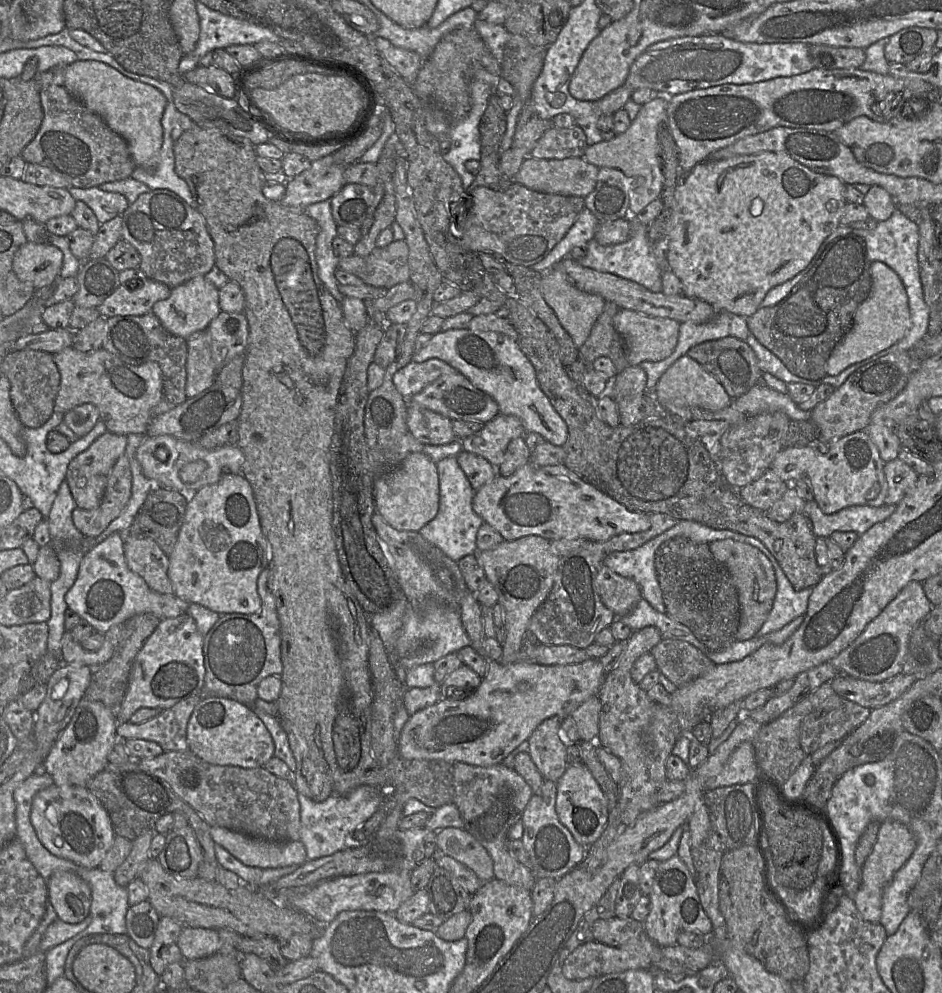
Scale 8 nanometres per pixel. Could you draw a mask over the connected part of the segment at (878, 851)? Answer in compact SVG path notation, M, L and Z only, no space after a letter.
M885 821L881 824L872 852L861 868L860 888L853 898L858 911L865 920L880 923L884 890L896 872L909 860L915 848L916 839L905 825L896 821Z

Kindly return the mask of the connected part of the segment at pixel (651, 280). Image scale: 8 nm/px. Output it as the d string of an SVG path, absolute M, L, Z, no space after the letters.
M628 216L628 221L630 223L630 237L627 241L603 246L592 239L588 242L586 256L576 259L576 261L584 267L634 281L651 292L662 292L662 273L666 269L665 245L656 247L656 244L652 244L648 240L648 226L643 225L637 216Z

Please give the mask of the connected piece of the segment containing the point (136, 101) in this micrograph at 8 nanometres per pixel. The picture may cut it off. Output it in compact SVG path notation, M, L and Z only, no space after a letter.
M75 61L65 68L64 83L67 91L87 109L102 117L108 127L128 144L137 165L155 170L163 143L162 117L167 99L157 88L135 81L111 66L99 61Z

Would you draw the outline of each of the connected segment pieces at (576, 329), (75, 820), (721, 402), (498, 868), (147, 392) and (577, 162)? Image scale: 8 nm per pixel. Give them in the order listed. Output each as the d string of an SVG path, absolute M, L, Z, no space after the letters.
M550 269L543 274L541 292L563 328L571 336L575 346L580 348L588 339L595 321L604 309L606 302L604 298L578 289L561 269Z
M53 784L38 791L32 802L30 820L39 840L51 854L90 869L99 867L115 836L106 809L86 787Z
M687 355L680 357L666 370L654 389L654 398L669 414L685 413L685 410L691 407L719 411L730 407L732 402L720 382Z
M464 762L453 764L453 804L464 821L464 829L472 834L488 851L494 863L494 876L510 885L532 891L536 875L521 864L508 848L508 831L519 820L534 794L531 786L514 768L503 763L476 766Z
M72 346L66 347L53 355L53 360L60 373L60 386L55 399L54 411L65 413L82 404L93 404L99 411L99 420L107 431L127 436L129 434L145 435L153 416L153 409L164 398L162 372L158 363L145 362L130 365L103 348L94 352L80 352Z
M527 156L514 177L514 182L537 192L585 198L595 189L599 169L582 157L559 160Z

